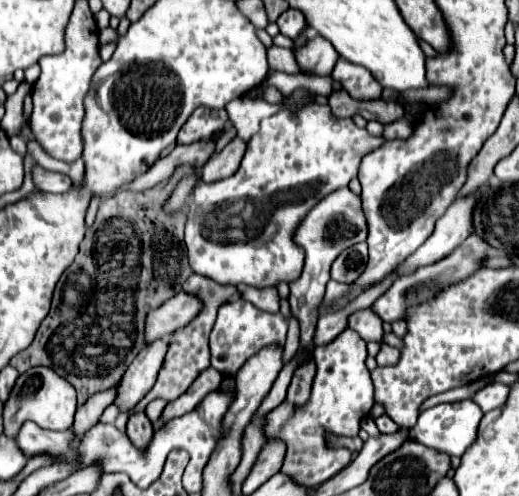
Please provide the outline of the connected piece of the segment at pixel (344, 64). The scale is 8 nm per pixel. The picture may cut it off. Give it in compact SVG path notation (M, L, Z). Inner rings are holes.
M339 59L331 77L347 89L347 93L355 99L375 99L381 95L383 87L375 81L371 71L363 65L349 63L345 59Z

